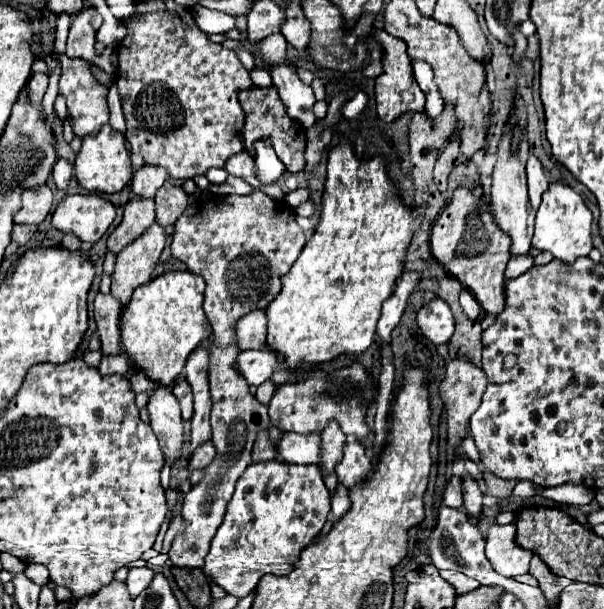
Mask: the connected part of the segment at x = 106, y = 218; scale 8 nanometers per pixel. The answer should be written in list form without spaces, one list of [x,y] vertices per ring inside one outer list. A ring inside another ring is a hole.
[[[69,194],[53,212],[53,226],[73,232],[81,242],[95,244],[111,226],[115,206],[97,194]]]

